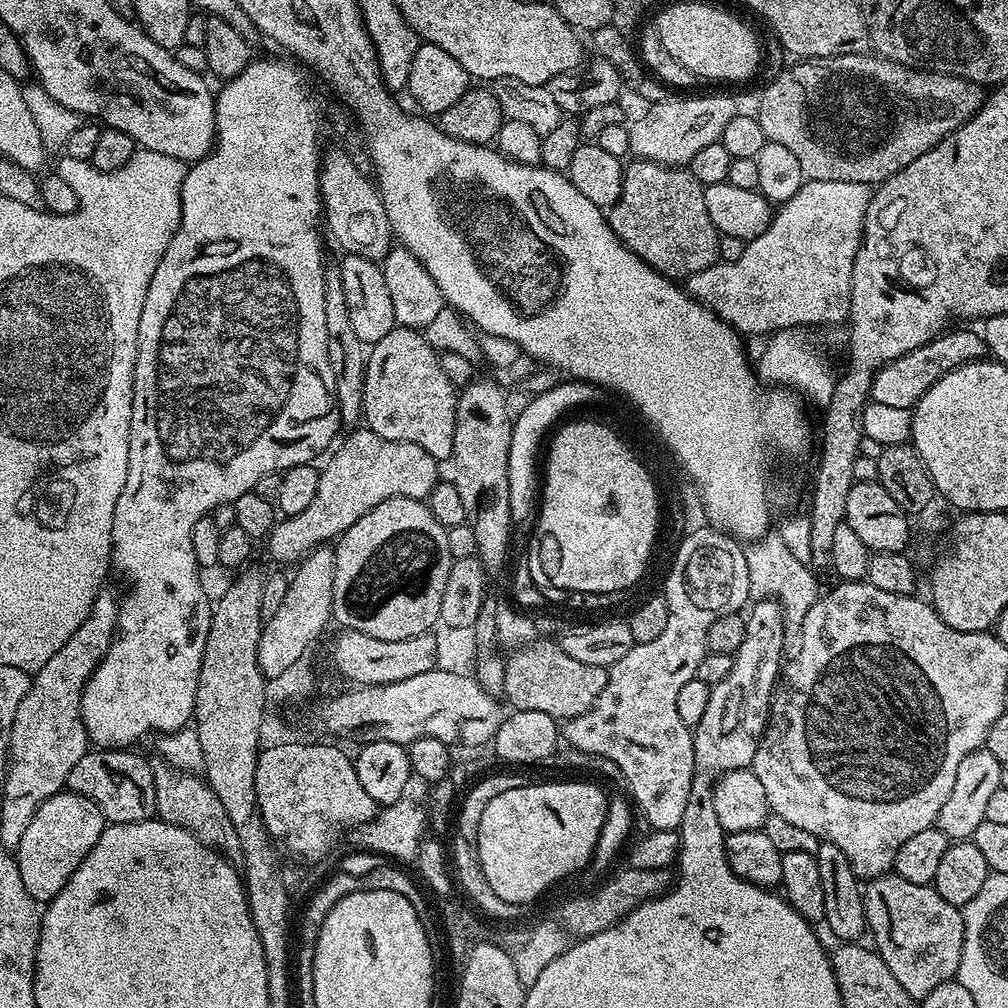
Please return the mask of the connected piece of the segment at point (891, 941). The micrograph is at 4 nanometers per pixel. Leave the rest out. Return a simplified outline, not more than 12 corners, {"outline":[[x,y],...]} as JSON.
{"outline":[[876,876],[871,943],[922,1002],[956,979],[964,914],[935,887]]}

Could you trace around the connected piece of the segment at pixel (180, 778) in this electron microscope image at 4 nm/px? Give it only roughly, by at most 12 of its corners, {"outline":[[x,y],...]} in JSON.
{"outline":[[160,758],[156,816],[194,833],[233,864],[238,835],[207,781]]}

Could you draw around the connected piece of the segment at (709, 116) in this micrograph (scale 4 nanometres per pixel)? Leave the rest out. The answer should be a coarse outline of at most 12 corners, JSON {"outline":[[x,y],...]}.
{"outline":[[722,94],[653,104],[632,156],[679,168],[738,113]]}

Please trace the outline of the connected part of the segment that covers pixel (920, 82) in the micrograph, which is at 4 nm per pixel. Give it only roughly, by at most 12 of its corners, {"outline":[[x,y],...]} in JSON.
{"outline":[[879,54],[814,56],[760,96],[805,177],[879,186],[986,99]]}

